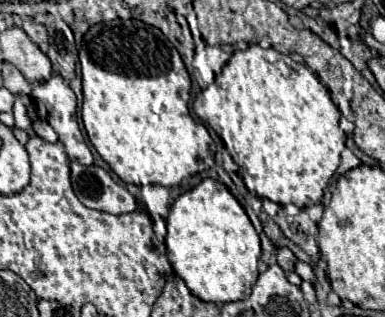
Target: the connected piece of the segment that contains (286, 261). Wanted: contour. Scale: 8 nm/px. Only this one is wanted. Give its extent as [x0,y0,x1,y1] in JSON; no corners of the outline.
[276,247,296,271]

